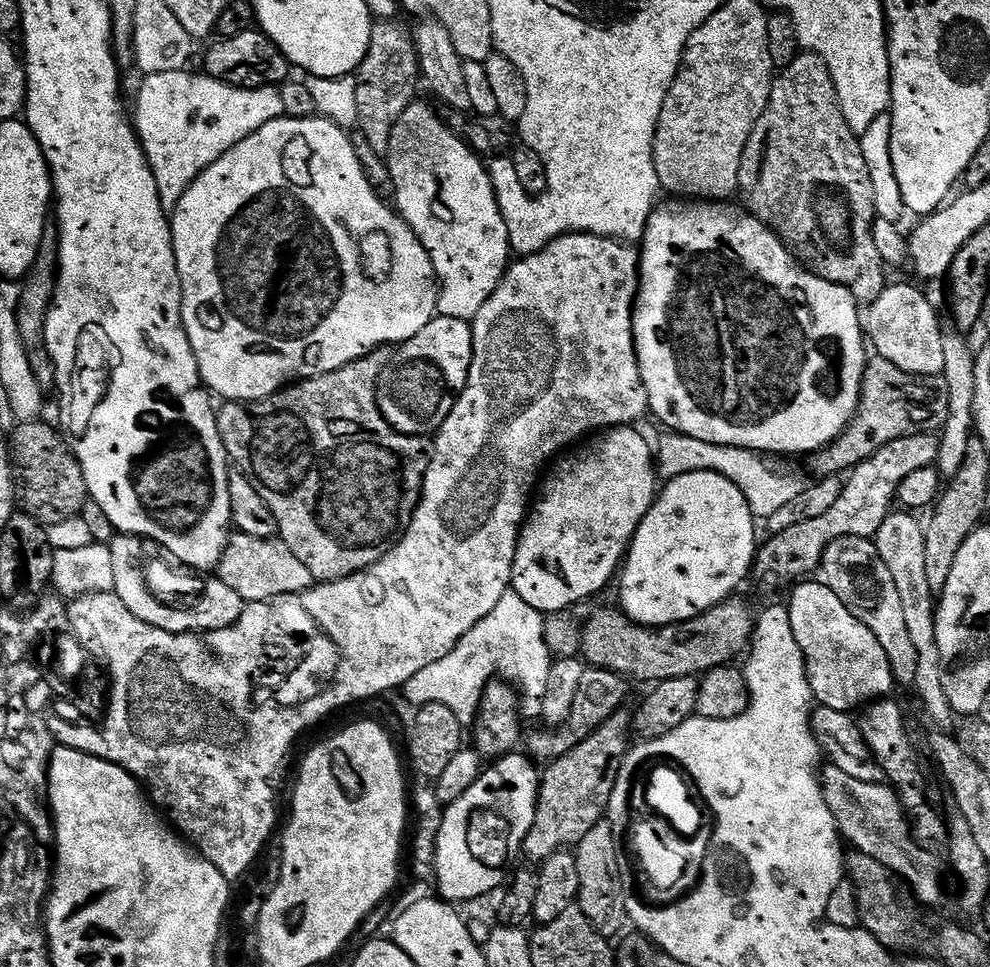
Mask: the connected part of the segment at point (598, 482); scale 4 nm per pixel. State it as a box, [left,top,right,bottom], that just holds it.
[511,426,658,614]

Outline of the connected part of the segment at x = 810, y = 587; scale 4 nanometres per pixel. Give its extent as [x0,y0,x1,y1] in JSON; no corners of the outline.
[786,582,894,713]

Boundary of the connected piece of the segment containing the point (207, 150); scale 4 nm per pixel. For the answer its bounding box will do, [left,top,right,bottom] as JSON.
[134,70,284,190]

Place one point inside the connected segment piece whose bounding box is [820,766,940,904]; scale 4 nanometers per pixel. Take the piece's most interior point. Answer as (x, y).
(871, 816)

